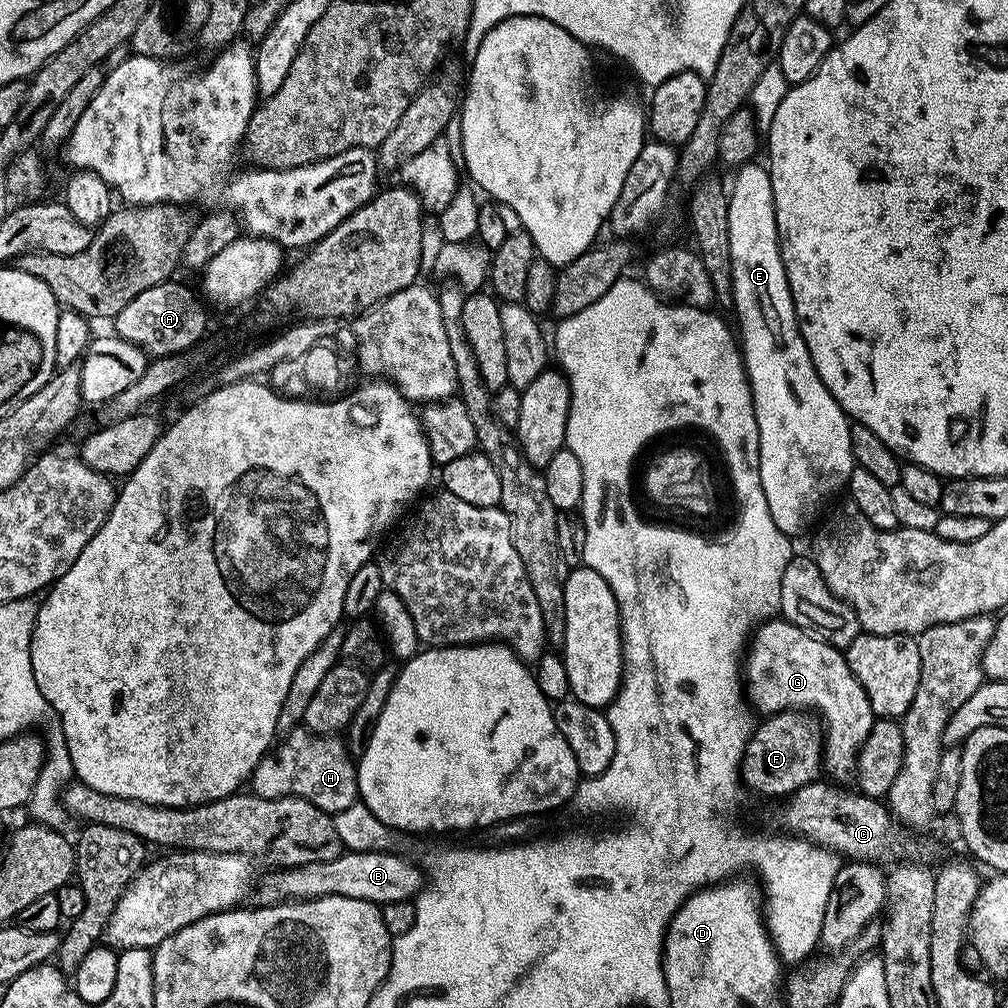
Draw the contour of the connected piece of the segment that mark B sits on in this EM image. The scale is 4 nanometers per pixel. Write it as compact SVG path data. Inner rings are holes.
M347 850L341 852L338 858L334 858L330 862L322 862L321 864L301 864L297 868L292 868L289 870L284 870L282 874L276 874L274 876L268 876L264 881L257 883L254 888L254 896L256 892L256 900L255 903L257 905L263 906L266 904L282 904L288 901L293 900L314 900L318 896L345 896L346 898L358 898L359 900L365 900L366 902L370 902L371 904L378 904L381 906L387 906L387 904L396 904L399 900L408 900L411 901L413 898L420 895L422 889L426 884L426 876L423 871L419 867L415 868L414 865L411 864L408 860L403 860L400 856L395 856L395 851L385 850L383 852L349 852Z

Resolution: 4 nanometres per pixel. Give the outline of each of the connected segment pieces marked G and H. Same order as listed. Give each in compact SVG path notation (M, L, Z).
M772 618L755 629L746 648L742 676L746 681L747 699L753 709L764 704L760 696L768 696L768 704L777 700L783 710L811 710L815 713L822 721L822 768L827 779L844 786L848 784L847 780L855 777L860 747L866 742L878 717L870 706L870 698L862 682L854 678L854 670L850 670L848 657L841 649L839 652L824 638L807 628L799 628L791 620Z
M299 726L260 759L252 771L250 788L255 795L271 800L297 796L318 806L318 810L335 814L357 803L360 794L356 781L357 767L357 761L349 752L347 743L339 735L310 732Z

